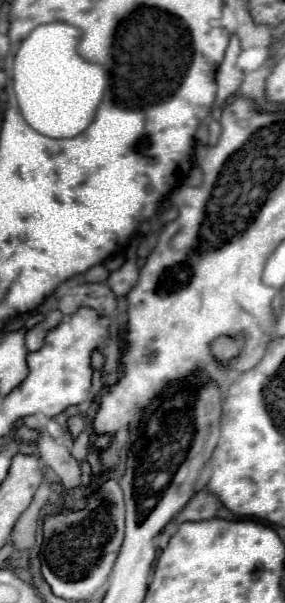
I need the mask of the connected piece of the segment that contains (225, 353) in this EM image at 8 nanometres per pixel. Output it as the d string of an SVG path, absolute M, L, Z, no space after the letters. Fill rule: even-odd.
M216 339L212 343L212 355L220 361L228 361L230 357L238 355L242 351L242 339Z

